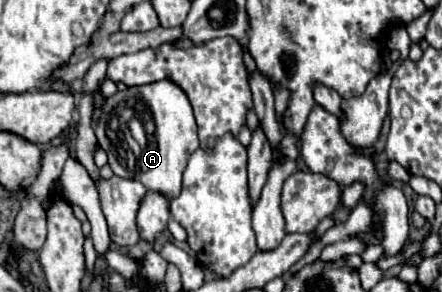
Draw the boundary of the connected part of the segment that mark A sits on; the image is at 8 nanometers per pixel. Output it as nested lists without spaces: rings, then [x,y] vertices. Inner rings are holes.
[[[159,81],[151,85],[141,85],[141,87],[127,87],[123,91],[117,91],[113,97],[105,99],[103,105],[103,115],[97,123],[97,141],[99,147],[105,149],[109,157],[109,167],[117,177],[123,179],[137,179],[141,181],[149,191],[161,193],[165,199],[175,199],[181,191],[181,175],[187,165],[187,159],[191,153],[199,149],[199,139],[197,139],[197,125],[193,117],[191,103],[187,95],[173,83],[173,81]]]

